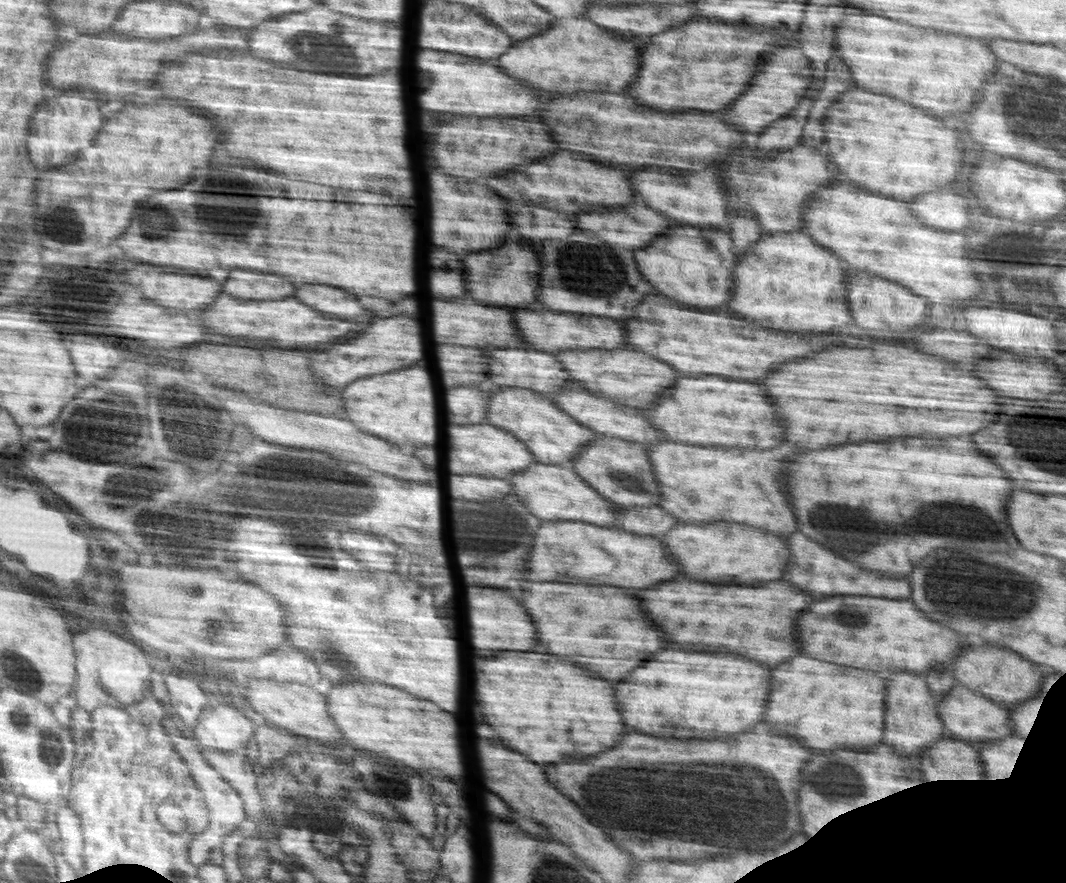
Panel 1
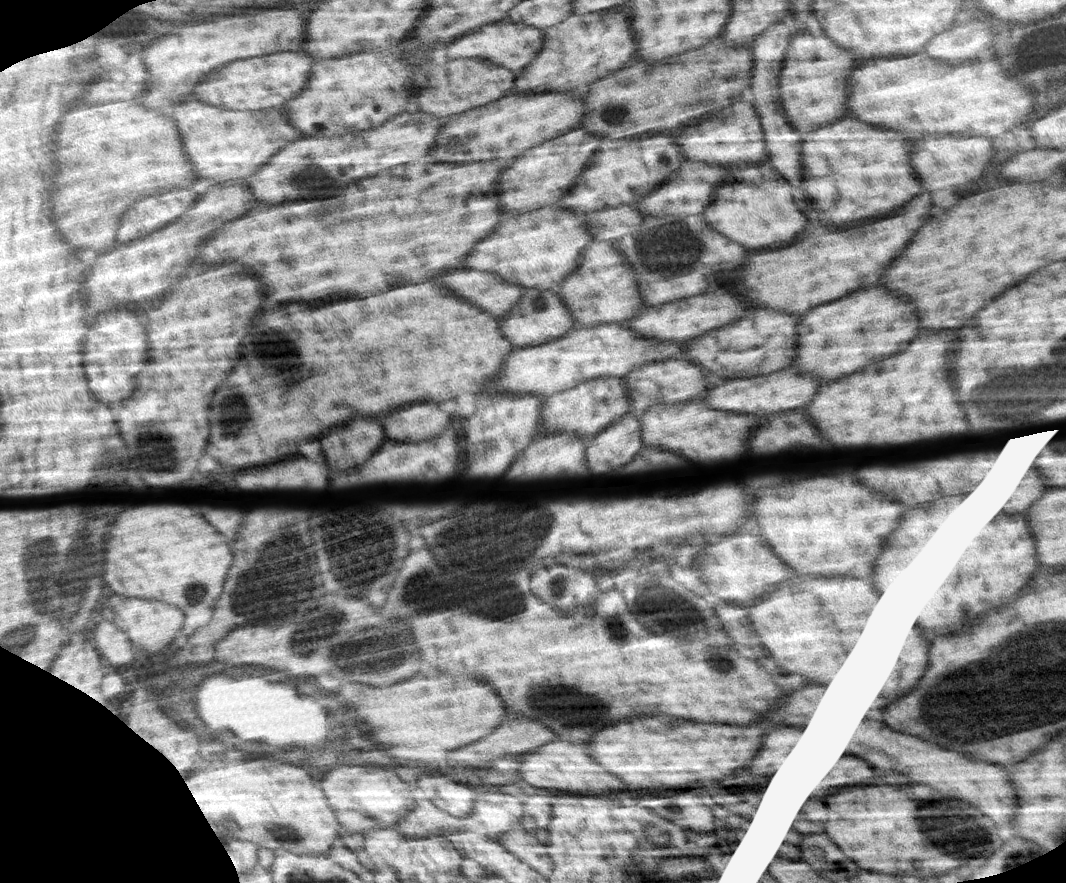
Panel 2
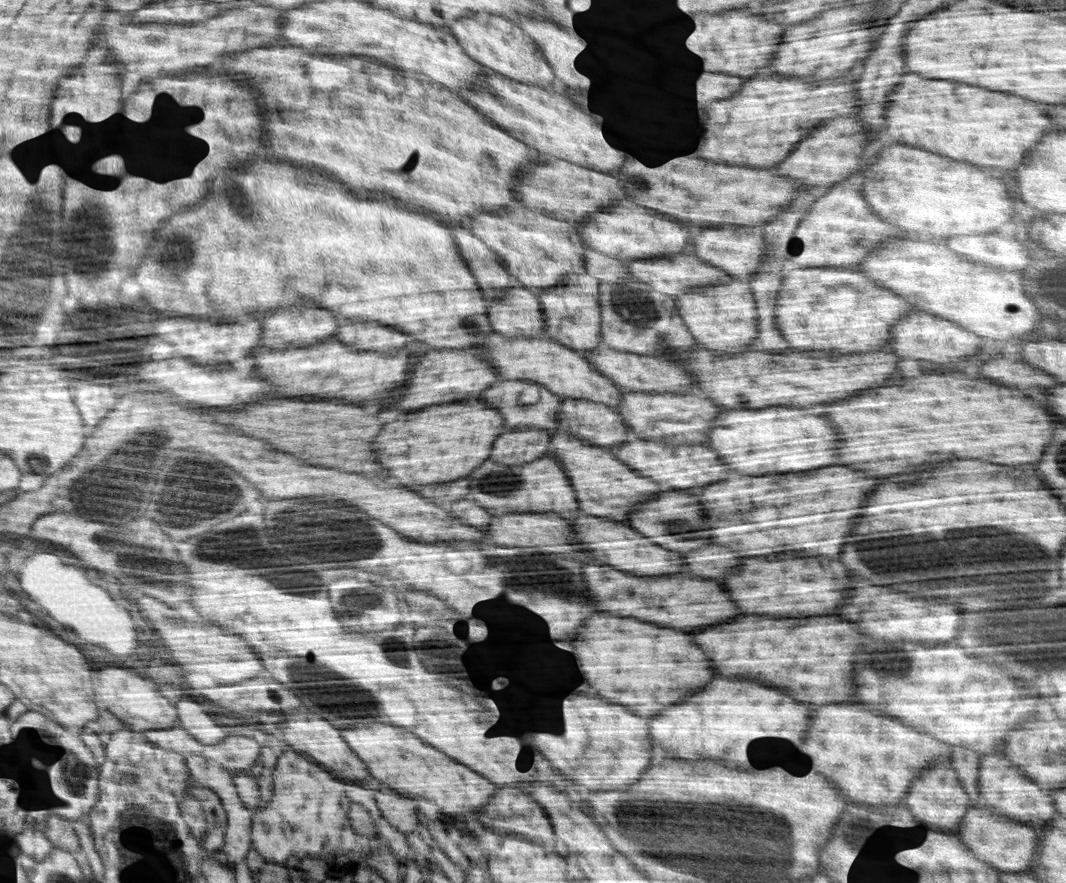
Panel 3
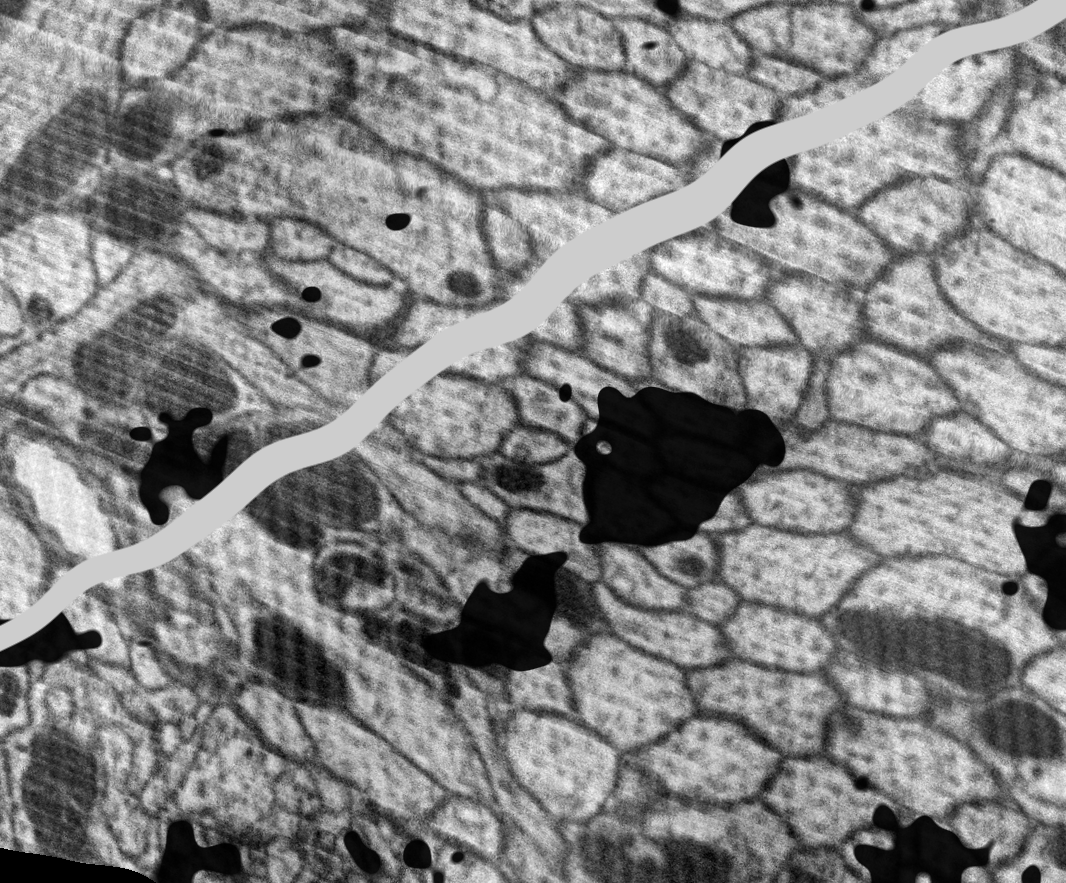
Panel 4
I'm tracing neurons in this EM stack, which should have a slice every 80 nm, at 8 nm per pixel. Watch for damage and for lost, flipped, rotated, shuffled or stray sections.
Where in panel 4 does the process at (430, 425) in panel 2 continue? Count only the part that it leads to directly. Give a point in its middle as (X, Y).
(357, 265)

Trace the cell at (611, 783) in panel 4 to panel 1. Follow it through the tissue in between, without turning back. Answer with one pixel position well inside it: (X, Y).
(546, 707)

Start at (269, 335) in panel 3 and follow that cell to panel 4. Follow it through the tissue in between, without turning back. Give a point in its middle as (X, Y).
(291, 240)

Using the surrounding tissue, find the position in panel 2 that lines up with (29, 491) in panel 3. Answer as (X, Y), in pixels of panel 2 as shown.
(199, 624)

